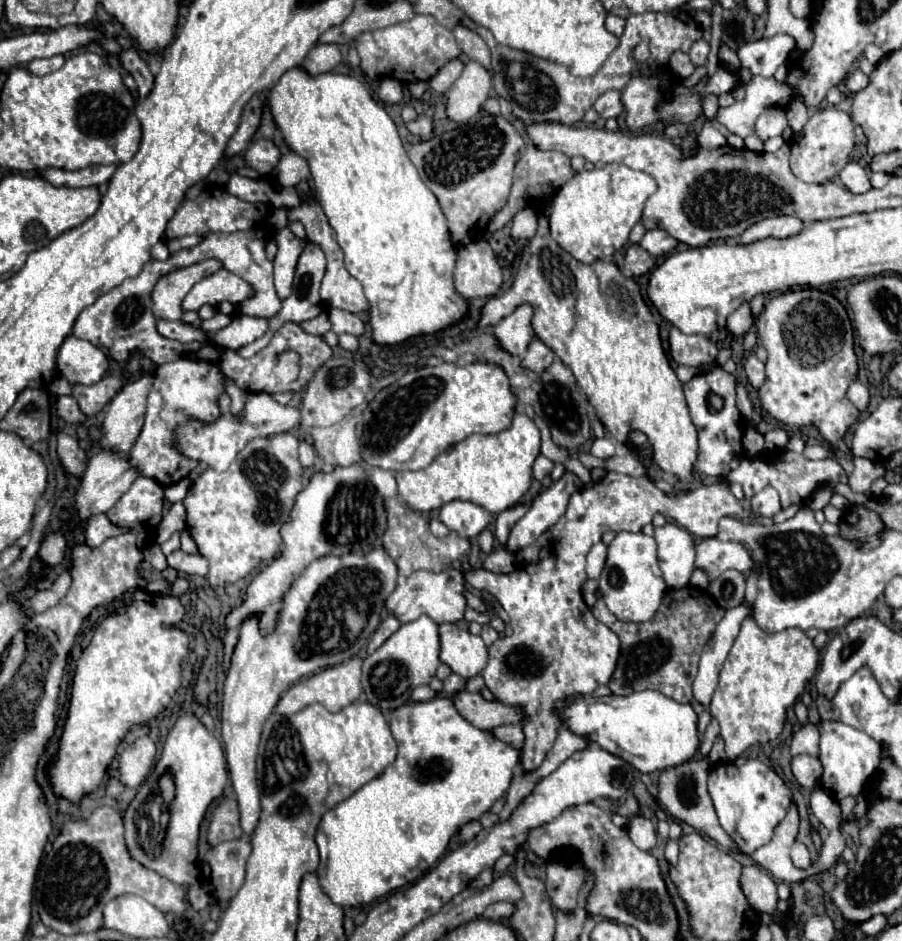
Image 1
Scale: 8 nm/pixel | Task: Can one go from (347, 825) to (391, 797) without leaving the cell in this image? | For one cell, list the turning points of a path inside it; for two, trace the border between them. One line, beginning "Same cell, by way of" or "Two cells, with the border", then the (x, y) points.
Same cell, by way of (364, 810)

